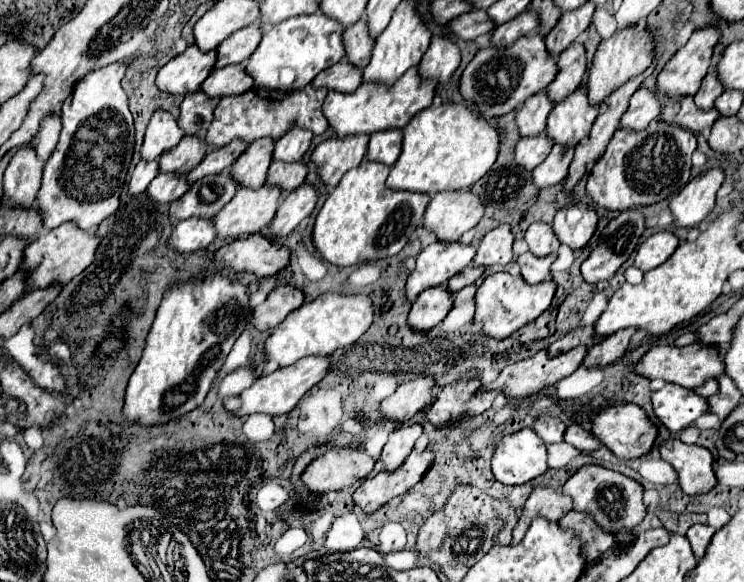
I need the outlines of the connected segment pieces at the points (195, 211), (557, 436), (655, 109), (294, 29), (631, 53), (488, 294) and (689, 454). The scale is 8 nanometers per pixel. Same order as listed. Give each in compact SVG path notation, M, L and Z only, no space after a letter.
M227 171L221 175L209 175L199 179L181 199L171 203L171 219L183 221L191 217L211 219L215 217L225 203L235 195L237 183L229 177Z
M539 417L533 425L535 433L543 439L545 445L551 445L551 443L561 443L563 441L563 435L567 431L565 423L557 417Z
M639 89L629 99L629 107L619 121L619 129L643 131L659 115L659 109L661 109L661 103L657 95L649 89Z
M321 13L287 19L283 23L273 25L263 35L259 47L247 59L245 71L247 75L251 75L255 89L263 87L263 89L279 89L279 91L297 91L309 85L317 73L341 61L343 57L341 33L343 27Z
M635 27L617 31L611 39L603 41L593 57L593 63L589 67L587 73L587 97L591 105L605 105L607 97L611 95L611 91L619 89L623 83L627 83L629 79L633 79L635 75L641 75L649 65L651 65L651 51L653 51L653 43L647 31L635 31Z
M493 273L483 279L475 293L475 317L473 323L483 325L483 335L489 339L507 339L521 327L535 321L549 305L555 295L555 283L539 283L539 285L527 285L521 275L509 275L509 273Z
M669 439L661 445L661 457L679 473L679 487L687 495L707 493L717 485L709 449Z

